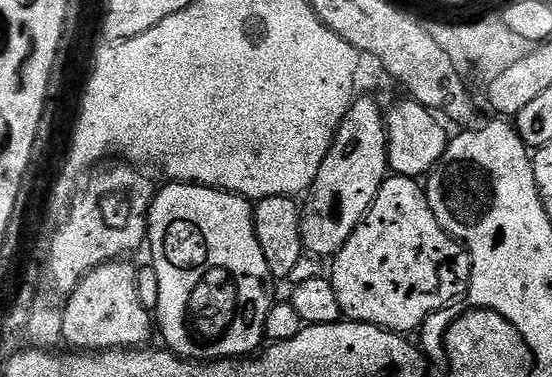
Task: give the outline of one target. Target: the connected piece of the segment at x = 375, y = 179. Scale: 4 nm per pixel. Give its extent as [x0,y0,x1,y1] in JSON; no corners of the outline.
[301,97,387,258]

